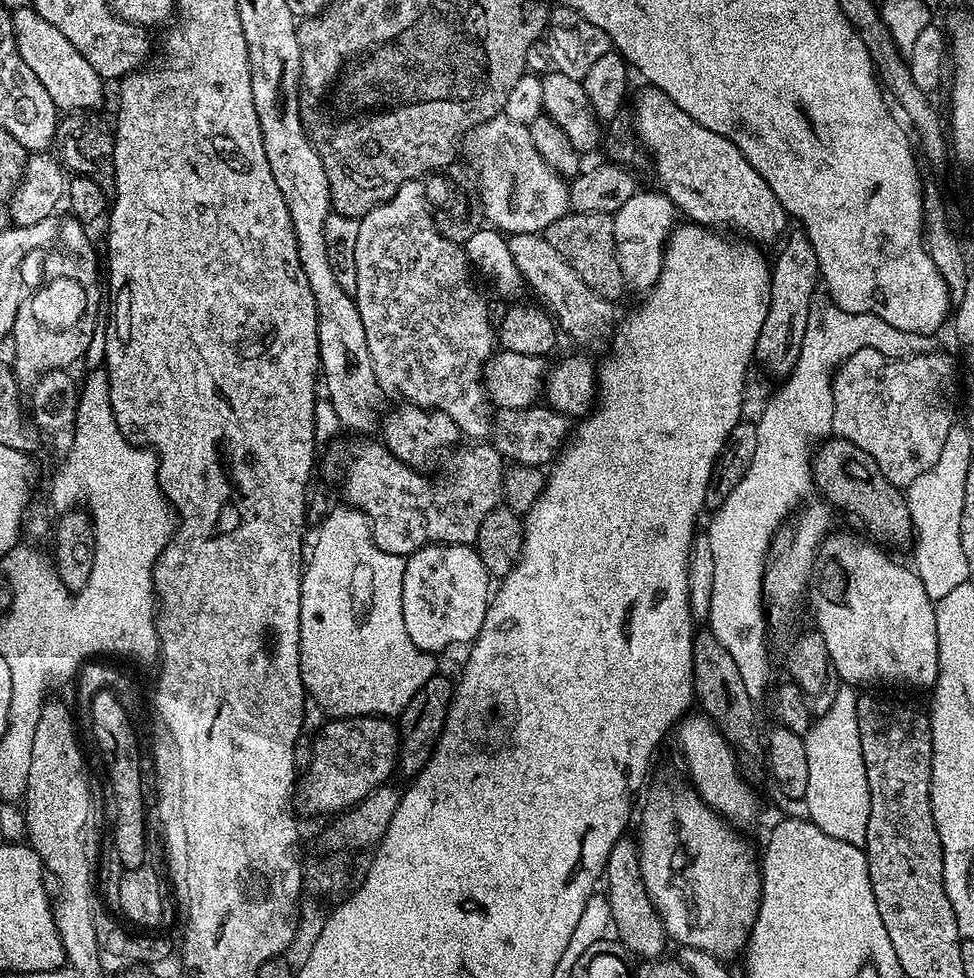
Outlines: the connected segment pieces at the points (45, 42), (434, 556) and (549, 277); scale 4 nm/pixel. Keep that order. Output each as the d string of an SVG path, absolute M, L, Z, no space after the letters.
M30 6L15 9L12 12L12 29L22 62L34 70L34 78L42 82L57 110L88 110L84 108L96 108L103 102L105 81L100 79L94 66L90 66L74 46L70 46L70 41L56 27L50 26L46 18L42 18L42 14Z
M427 544L426 547L413 552L404 561L404 577L402 578L402 618L406 622L406 634L414 646L423 652L440 654L443 648L451 644L471 645L482 630L482 622L486 618L490 599L490 577L486 566L482 566L482 558L475 547L467 544Z
M530 232L528 234L512 234L507 237L508 249L516 260L518 270L524 276L524 283L529 289L536 291L543 307L554 317L559 331L564 332L572 340L580 344L596 344L599 340L607 341L611 337L617 323L617 305L611 300L602 298L550 246L550 242L541 233Z

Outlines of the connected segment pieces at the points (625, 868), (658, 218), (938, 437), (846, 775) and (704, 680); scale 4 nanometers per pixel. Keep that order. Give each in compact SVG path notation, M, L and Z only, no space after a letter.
M621 838L614 846L614 850L610 850L608 864L604 868L606 884L608 880L606 895L610 902L612 928L614 936L616 932L617 941L620 939L634 955L641 956L642 959L648 960L647 962L652 962L665 955L664 947L669 947L670 941L667 932L664 931L662 918L656 913L650 894L646 894L646 886L642 882L637 841L628 839Z
M637 190L630 198L626 198L626 202L622 202L622 206L612 216L614 246L624 287L631 291L633 288L639 294L647 293L656 284L664 261L664 245L677 219L675 216L678 216L677 209L663 191L655 191Z
M860 348L849 360L845 360L839 368L836 369L832 377L832 393L834 394L834 418L832 419L832 432L839 439L854 442L854 446L858 446L862 450L866 450L866 454L870 454L870 458L874 458L874 462L878 466L878 470L882 470L882 474L891 484L895 484L897 488L904 490L908 484L912 483L914 478L930 469L934 462L938 460L938 454L942 453L943 443L946 442L947 435L954 427L952 415L957 415L958 404L956 408L956 368L952 365L952 360L944 352L933 350L931 352L920 352L917 356L901 356L893 358L885 356L884 353L874 350L873 348Z
M840 687L830 710L819 716L804 736L810 782L806 782L802 804L808 807L807 819L814 821L818 830L826 830L830 838L842 838L842 842L863 845L866 822L870 818L870 794L858 738L857 695L855 687Z
M707 630L697 631L692 637L692 690L698 704L704 707L701 708L703 715L719 728L720 733L732 745L737 757L742 761L743 771L749 777L756 776L759 772L763 773L766 764L761 759L762 732L760 736L759 730L756 729L757 705L750 698L750 694L746 694L746 686L742 682L742 674L738 674L738 665L734 663L734 658L730 658L730 653L722 647L722 642L718 642L718 638L714 638L714 634Z

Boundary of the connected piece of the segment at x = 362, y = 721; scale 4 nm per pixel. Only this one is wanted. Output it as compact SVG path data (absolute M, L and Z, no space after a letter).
M346 716L332 718L320 728L320 737L312 744L312 765L303 769L294 793L301 813L316 816L319 812L340 814L361 804L381 784L389 783L391 772L398 768L400 733L387 716Z

